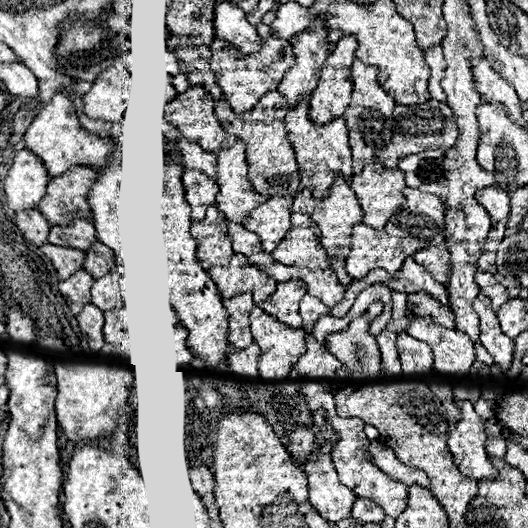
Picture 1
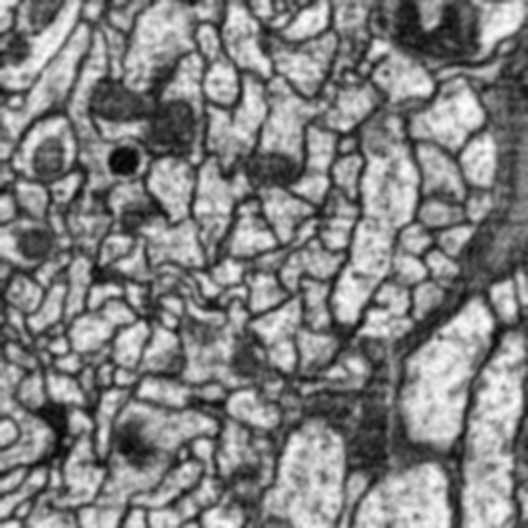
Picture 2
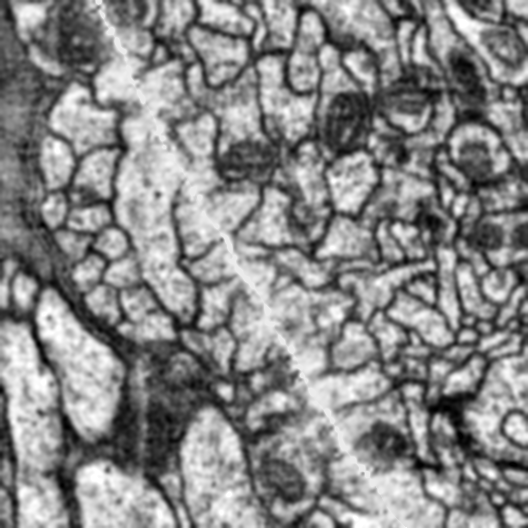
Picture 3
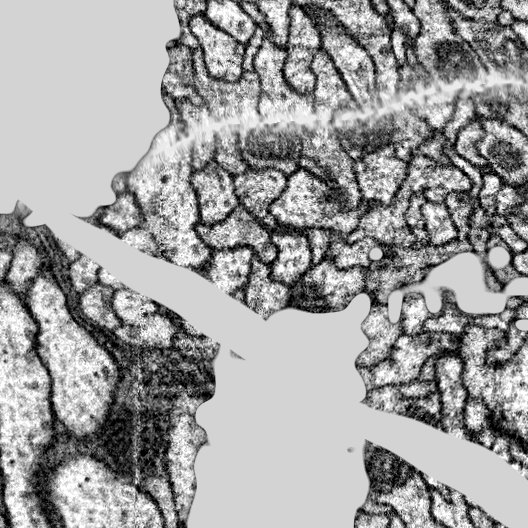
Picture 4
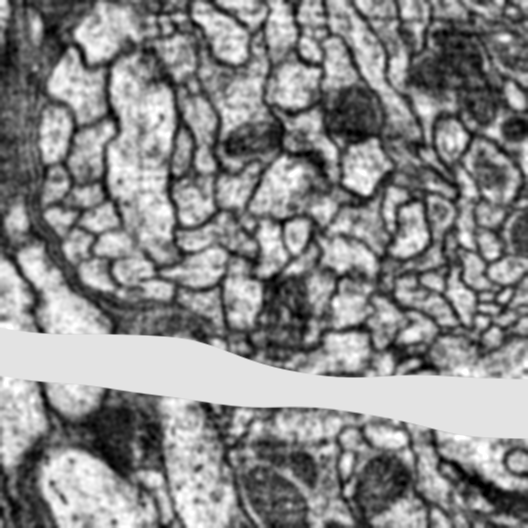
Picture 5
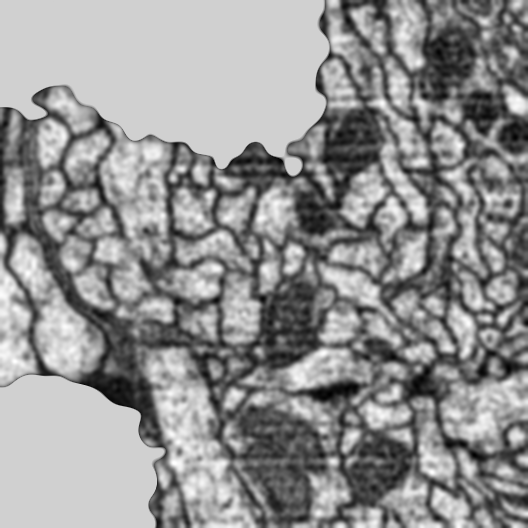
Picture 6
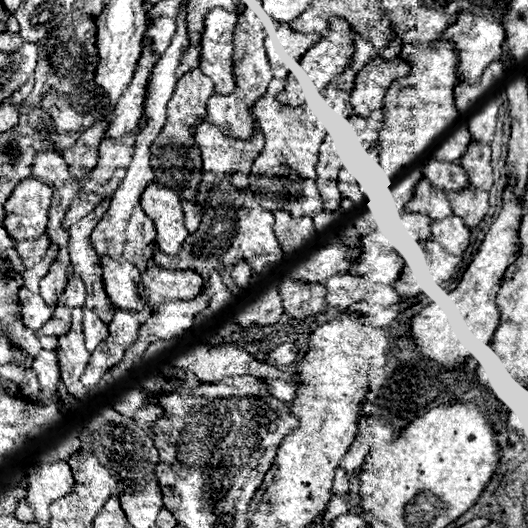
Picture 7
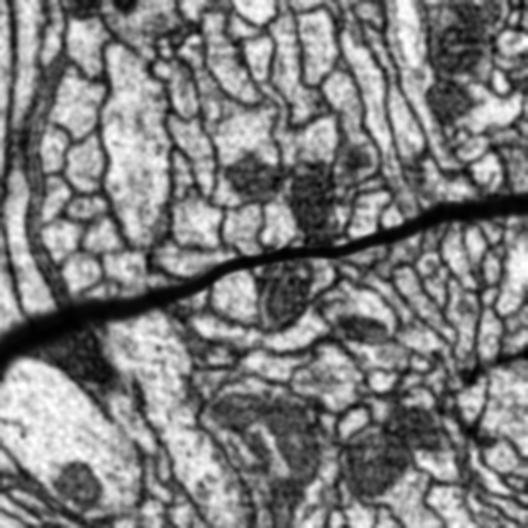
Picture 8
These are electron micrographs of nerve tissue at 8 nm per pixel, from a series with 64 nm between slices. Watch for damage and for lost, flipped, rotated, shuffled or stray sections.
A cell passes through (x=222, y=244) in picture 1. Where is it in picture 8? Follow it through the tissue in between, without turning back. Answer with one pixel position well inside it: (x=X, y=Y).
(x=195, y=223)

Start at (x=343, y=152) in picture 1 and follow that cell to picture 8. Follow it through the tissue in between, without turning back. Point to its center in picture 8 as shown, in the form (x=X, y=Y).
(x=307, y=104)

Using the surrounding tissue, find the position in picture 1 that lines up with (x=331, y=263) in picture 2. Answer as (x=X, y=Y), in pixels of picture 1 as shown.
(x=222, y=277)

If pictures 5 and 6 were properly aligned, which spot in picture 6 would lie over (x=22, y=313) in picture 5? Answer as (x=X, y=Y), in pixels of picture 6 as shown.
(x=21, y=333)

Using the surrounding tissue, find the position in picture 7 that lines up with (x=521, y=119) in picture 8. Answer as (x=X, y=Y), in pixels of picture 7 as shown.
(x=7, y=113)

